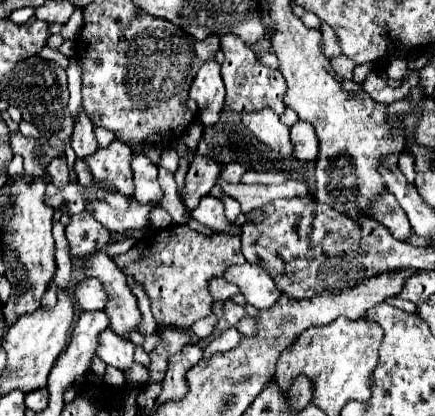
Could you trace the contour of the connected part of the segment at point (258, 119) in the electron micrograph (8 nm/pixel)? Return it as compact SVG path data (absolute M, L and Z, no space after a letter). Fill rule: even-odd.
M263 108L259 112L241 114L241 122L261 144L271 148L279 156L291 156L289 128L279 120L273 110Z

